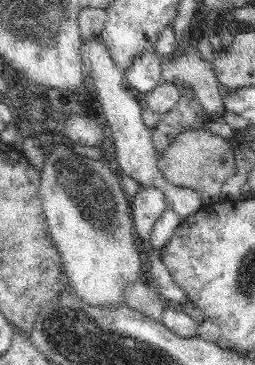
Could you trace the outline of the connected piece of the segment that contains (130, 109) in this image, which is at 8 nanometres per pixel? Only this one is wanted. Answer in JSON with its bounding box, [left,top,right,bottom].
[87,34,203,220]

